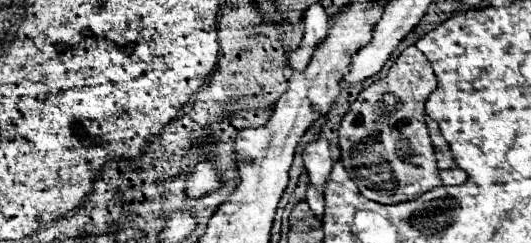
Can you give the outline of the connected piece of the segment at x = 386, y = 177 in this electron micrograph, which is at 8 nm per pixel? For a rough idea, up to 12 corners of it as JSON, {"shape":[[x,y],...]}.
{"shape":[[409,45],[339,129],[361,195],[443,185],[425,125],[437,87]]}

